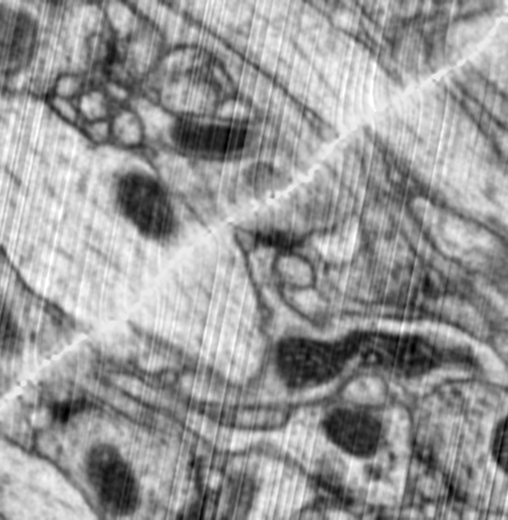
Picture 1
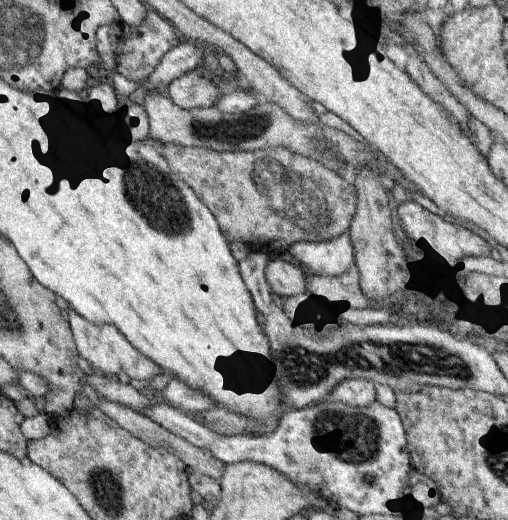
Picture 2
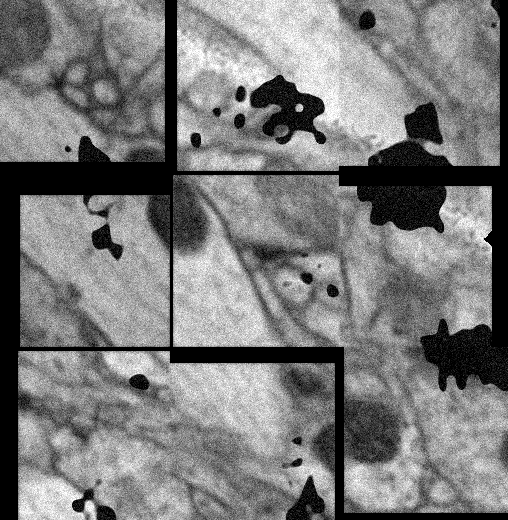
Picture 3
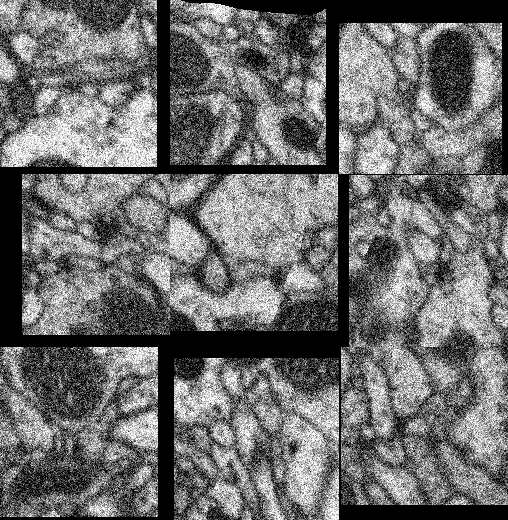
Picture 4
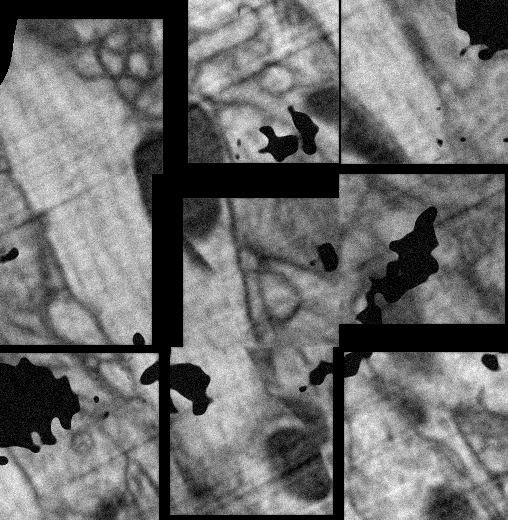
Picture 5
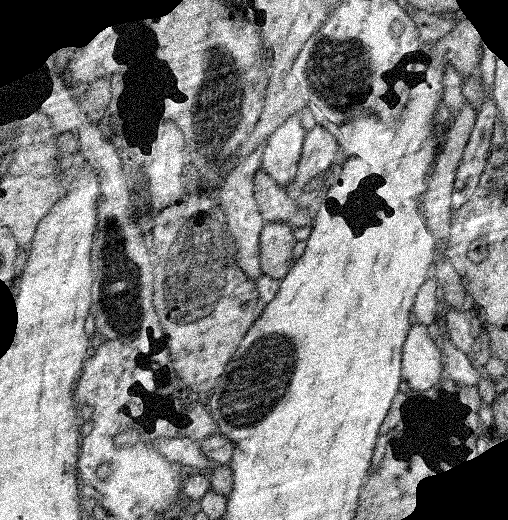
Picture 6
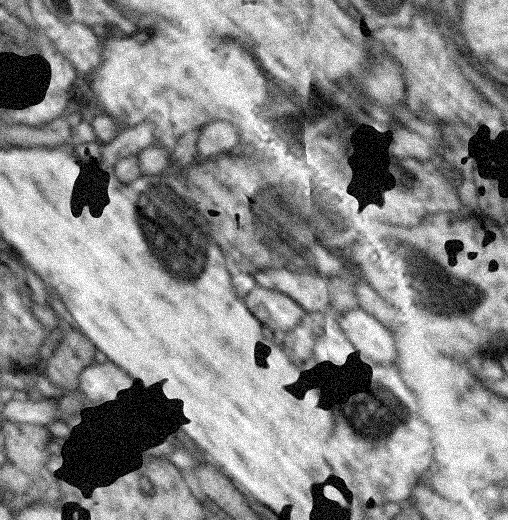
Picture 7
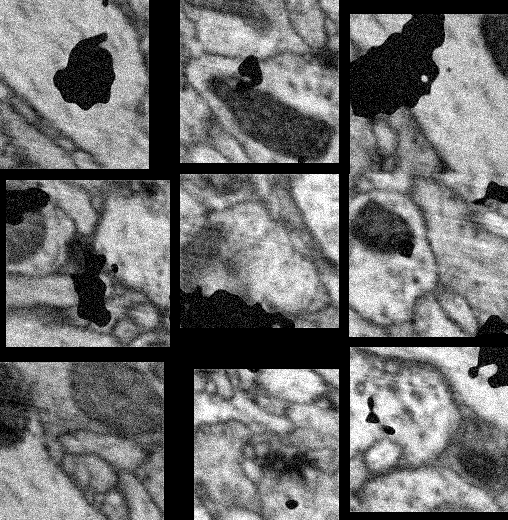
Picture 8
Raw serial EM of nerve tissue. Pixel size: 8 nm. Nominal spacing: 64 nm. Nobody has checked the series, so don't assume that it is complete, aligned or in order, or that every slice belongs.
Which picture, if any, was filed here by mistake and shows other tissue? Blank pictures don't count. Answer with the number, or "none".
4

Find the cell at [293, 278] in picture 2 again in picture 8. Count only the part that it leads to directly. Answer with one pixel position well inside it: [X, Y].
[95, 474]

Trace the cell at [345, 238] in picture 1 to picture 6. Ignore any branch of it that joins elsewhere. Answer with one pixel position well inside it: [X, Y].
[238, 201]

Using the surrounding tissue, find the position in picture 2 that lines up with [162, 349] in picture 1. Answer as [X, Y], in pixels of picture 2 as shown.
[153, 356]

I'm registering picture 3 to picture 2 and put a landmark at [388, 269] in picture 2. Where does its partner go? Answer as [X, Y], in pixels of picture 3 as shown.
[378, 286]

